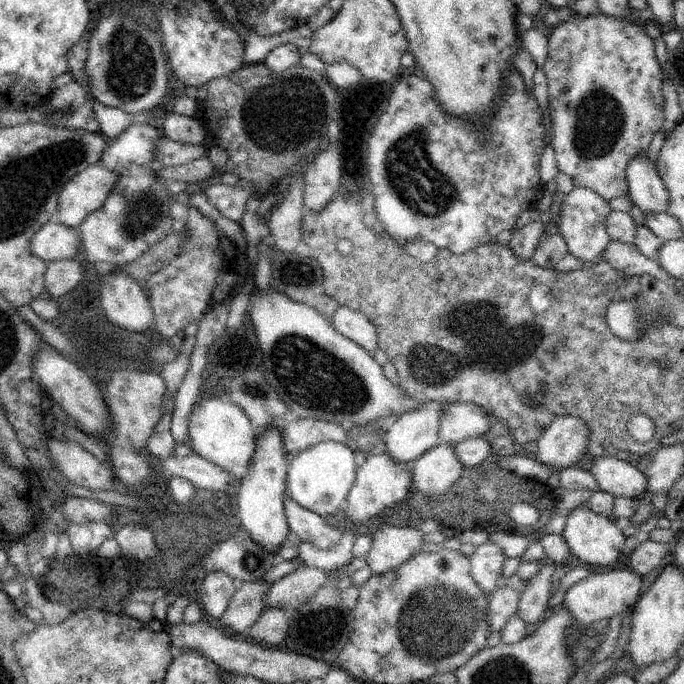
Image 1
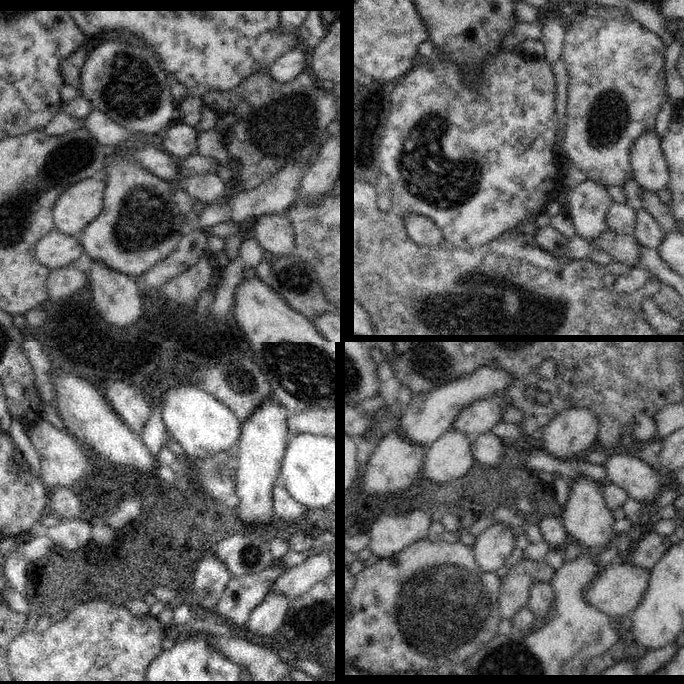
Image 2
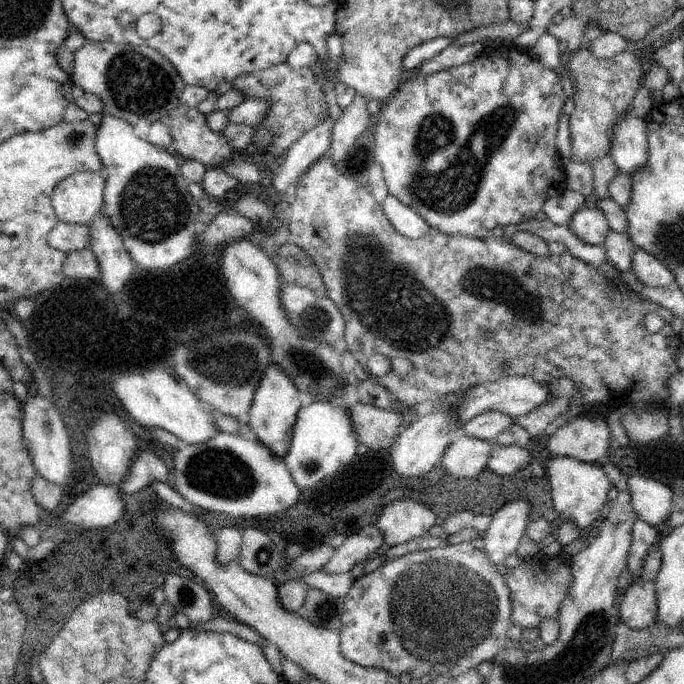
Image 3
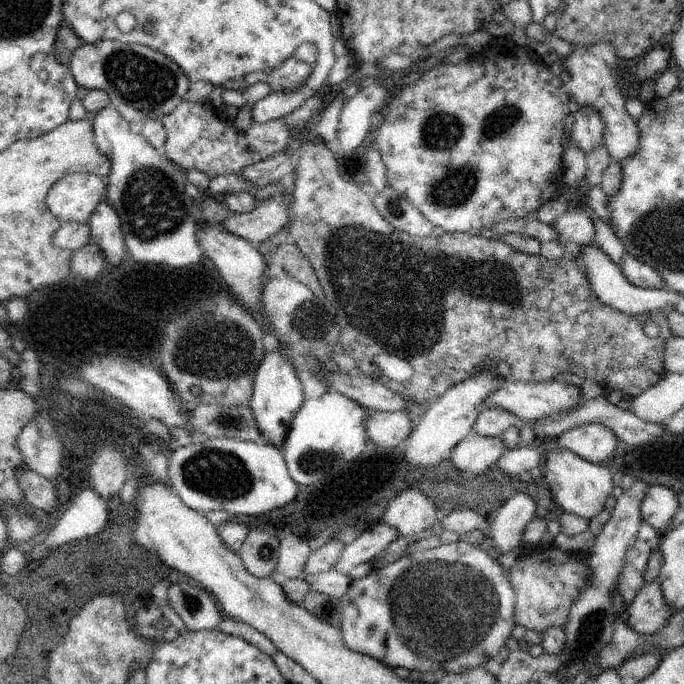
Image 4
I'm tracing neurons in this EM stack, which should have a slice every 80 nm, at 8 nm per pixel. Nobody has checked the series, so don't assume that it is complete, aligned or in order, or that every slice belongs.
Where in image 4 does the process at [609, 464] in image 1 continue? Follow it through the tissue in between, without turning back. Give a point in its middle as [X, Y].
[661, 506]

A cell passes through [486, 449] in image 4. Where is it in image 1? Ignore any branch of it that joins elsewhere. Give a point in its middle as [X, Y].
[435, 472]

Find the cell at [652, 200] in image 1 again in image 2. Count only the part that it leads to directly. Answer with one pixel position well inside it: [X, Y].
[649, 167]

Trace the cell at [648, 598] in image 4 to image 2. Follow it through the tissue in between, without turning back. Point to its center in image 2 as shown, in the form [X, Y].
[621, 589]

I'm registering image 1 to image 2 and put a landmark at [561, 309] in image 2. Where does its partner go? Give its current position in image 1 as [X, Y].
[550, 316]

